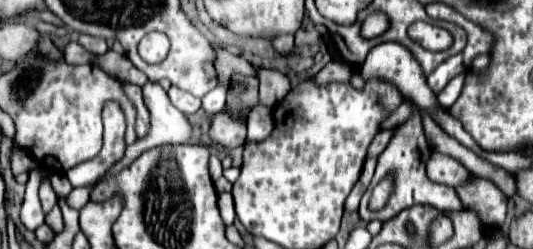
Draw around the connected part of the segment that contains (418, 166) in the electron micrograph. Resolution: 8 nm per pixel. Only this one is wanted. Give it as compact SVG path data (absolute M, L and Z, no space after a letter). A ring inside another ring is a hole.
M414 108L412 116L398 124L394 128L394 134L392 134L392 140L388 142L386 150L378 156L378 166L376 166L372 181L362 196L362 202L359 204L358 214L364 222L370 222L370 220L380 220L380 222L386 222L390 218L394 218L398 212L402 212L404 208L408 206L416 206L416 204L430 204L430 206L436 206L438 210L460 210L462 208L462 200L458 198L456 190L454 188L448 188L444 184L436 184L432 180L428 180L426 176L426 160L428 156L432 154L430 146L428 146L428 140L424 136L424 130L422 130L422 122L420 122L420 112L418 108ZM387 174L394 178L394 191L388 204L378 210L378 212L370 212L368 210L368 204L370 200L370 194L374 186L376 186L380 180L382 180Z

